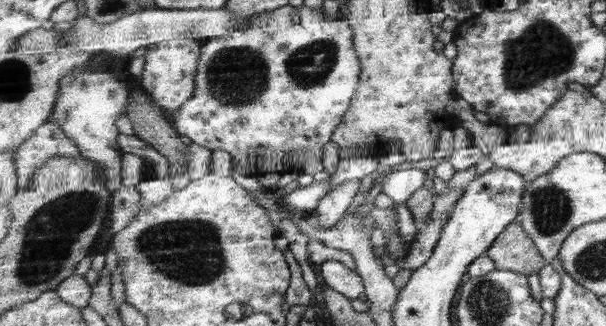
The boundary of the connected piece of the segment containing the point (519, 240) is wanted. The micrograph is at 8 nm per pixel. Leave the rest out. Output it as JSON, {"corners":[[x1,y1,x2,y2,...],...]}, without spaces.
{"corners":[[513,221,500,234,487,254,495,261,497,269,517,271,529,276,539,274,547,264,536,242,519,221]]}

